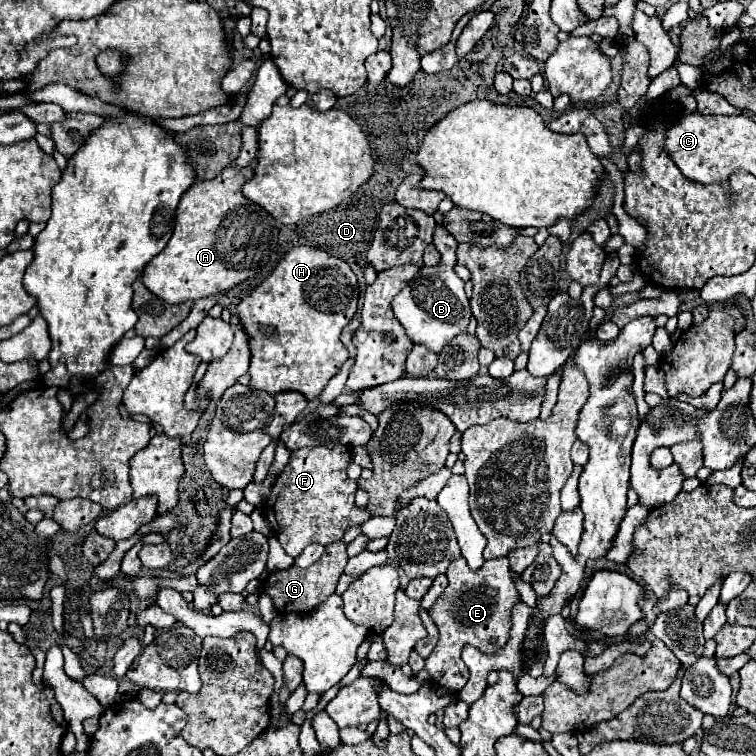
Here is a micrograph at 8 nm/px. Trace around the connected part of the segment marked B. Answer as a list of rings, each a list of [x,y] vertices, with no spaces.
[[[437,223],[437,227],[435,227],[433,245],[441,253],[443,263],[439,263],[433,269],[421,269],[415,279],[417,283],[409,283],[393,299],[393,311],[413,343],[425,345],[433,353],[441,353],[441,349],[449,341],[453,341],[461,331],[467,329],[467,325],[471,321],[471,307],[469,307],[469,297],[465,295],[465,289],[463,289],[463,281],[453,271],[453,265],[457,263],[457,259],[455,259],[457,241],[443,223]]]

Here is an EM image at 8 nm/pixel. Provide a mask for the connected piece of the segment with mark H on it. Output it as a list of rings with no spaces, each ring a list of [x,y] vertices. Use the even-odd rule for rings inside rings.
[[[293,247],[285,257],[277,263],[273,273],[253,289],[241,303],[237,305],[239,321],[247,333],[249,351],[251,351],[251,389],[267,391],[271,395],[283,393],[283,391],[299,391],[307,399],[319,397],[327,381],[341,369],[341,365],[347,361],[349,353],[343,347],[339,335],[343,327],[351,321],[351,317],[357,311],[357,277],[351,271],[349,263],[345,263],[339,257],[329,255],[323,249],[317,247]]]

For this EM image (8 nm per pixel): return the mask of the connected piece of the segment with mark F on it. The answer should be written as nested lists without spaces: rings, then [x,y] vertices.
[[[335,445],[335,447],[305,447],[297,449],[291,453],[289,463],[277,477],[271,495],[267,497],[267,503],[263,505],[265,515],[269,515],[271,527],[275,531],[275,537],[279,539],[281,547],[285,549],[287,555],[297,557],[309,543],[321,543],[329,545],[333,541],[339,541],[347,527],[361,525],[363,521],[369,519],[367,509],[355,509],[355,481],[347,477],[347,465],[351,461],[351,451],[349,447]]]

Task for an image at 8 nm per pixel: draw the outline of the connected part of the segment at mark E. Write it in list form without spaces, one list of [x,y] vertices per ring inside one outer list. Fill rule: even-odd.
[[[459,557],[449,565],[447,579],[447,589],[429,609],[429,615],[439,629],[439,641],[429,659],[425,659],[425,669],[429,671],[433,685],[459,693],[469,681],[469,669],[461,659],[463,647],[473,645],[483,653],[495,653],[497,649],[503,649],[509,641],[511,609],[515,603],[519,603],[519,591],[511,579],[507,557],[485,561],[477,571],[469,569],[465,559]],[[493,637],[497,639],[495,645],[489,643]]]

